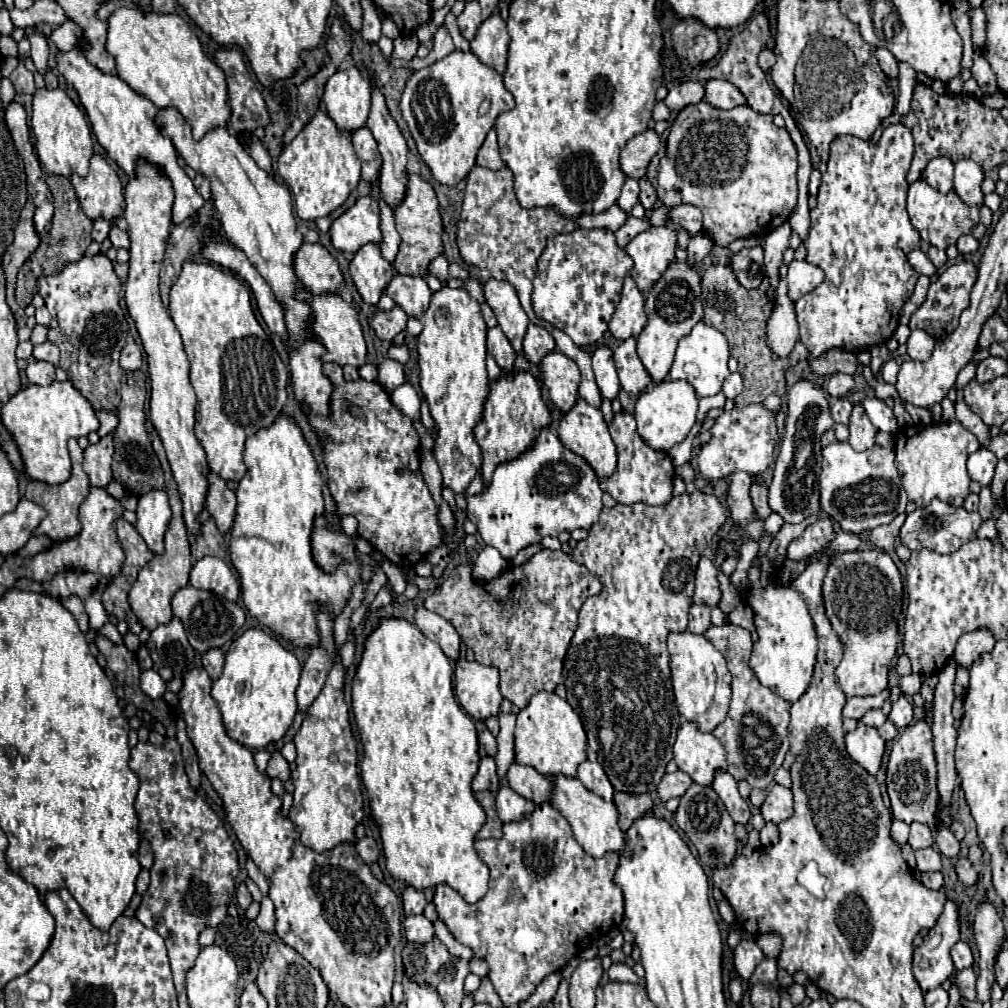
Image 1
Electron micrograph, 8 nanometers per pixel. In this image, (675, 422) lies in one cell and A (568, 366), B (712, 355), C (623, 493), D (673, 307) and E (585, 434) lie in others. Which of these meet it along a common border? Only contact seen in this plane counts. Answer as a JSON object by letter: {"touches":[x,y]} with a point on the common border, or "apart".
{"A":"apart","B":{"touches":[688,382]},"C":{"touches":[643,438]},"D":{"touches":[660,381]},"E":"apart"}

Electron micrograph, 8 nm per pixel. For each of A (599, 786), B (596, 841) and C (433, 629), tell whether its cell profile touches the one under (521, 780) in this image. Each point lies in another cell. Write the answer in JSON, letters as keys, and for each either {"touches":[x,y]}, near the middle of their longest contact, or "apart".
{"A":"apart","B":{"touches":[553,790]},"C":"apart"}

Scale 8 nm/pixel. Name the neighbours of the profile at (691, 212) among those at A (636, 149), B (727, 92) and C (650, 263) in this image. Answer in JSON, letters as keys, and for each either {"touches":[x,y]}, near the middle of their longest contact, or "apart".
{"A":"apart","B":"apart","C":{"touches":[670,229]}}

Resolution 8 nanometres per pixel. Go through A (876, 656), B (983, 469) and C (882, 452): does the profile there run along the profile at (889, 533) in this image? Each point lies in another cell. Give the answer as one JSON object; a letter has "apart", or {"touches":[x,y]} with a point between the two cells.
{"A":{"touches":[880,549]},"B":"apart","C":{"touches":[889,522]}}

